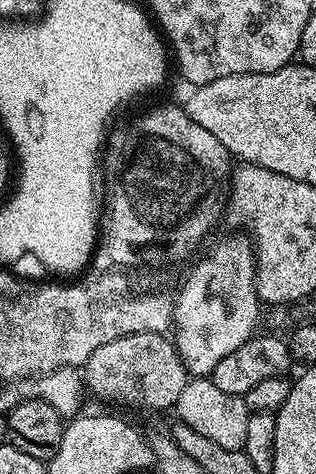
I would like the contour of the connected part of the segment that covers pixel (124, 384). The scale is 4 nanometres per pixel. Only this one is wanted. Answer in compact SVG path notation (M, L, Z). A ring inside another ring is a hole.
M132 333L100 345L84 365L85 388L103 395L110 403L123 403L126 407L147 407L150 411L177 408L180 393L188 381L186 366L178 350L166 335Z

